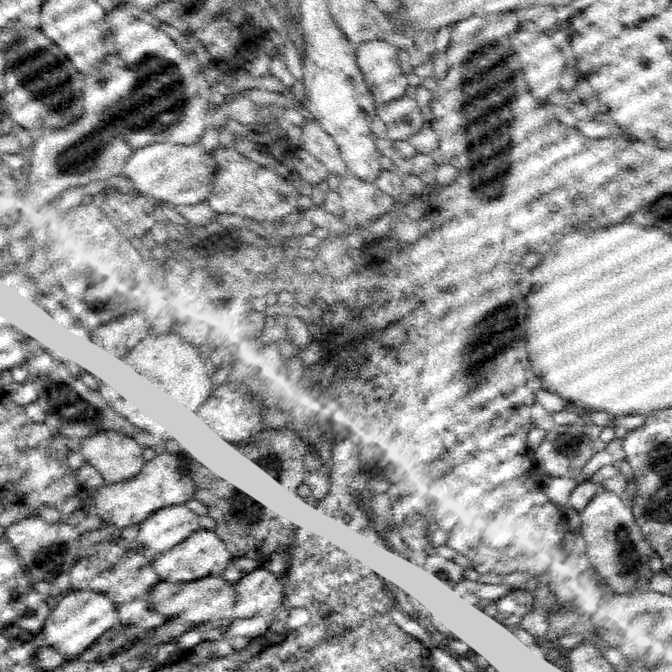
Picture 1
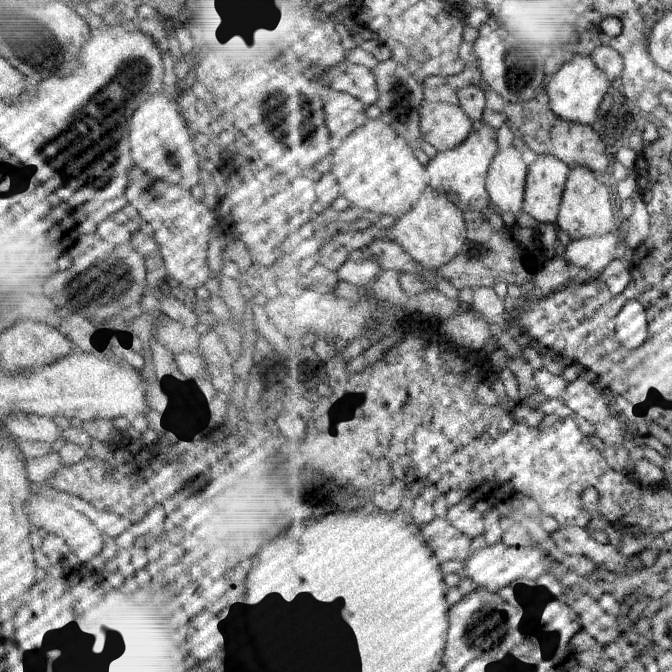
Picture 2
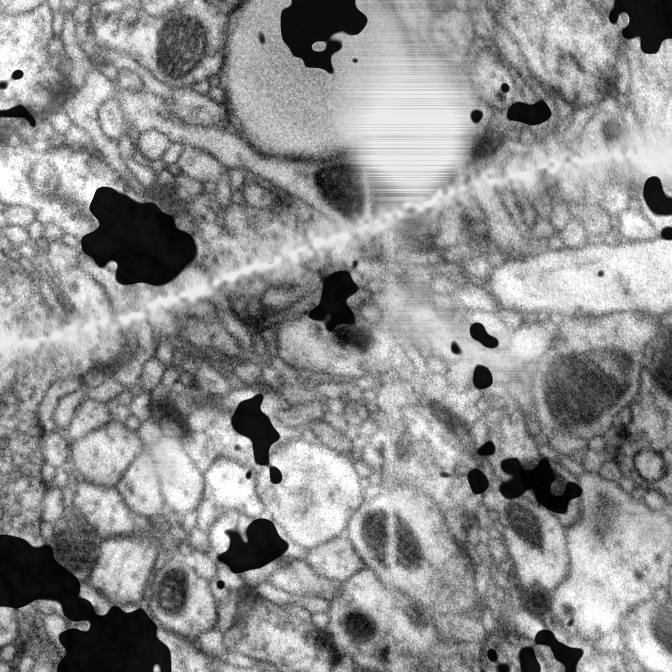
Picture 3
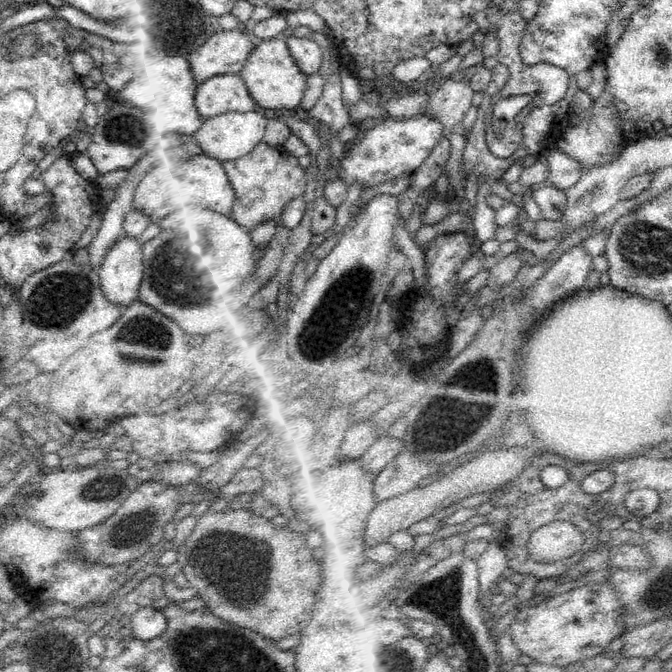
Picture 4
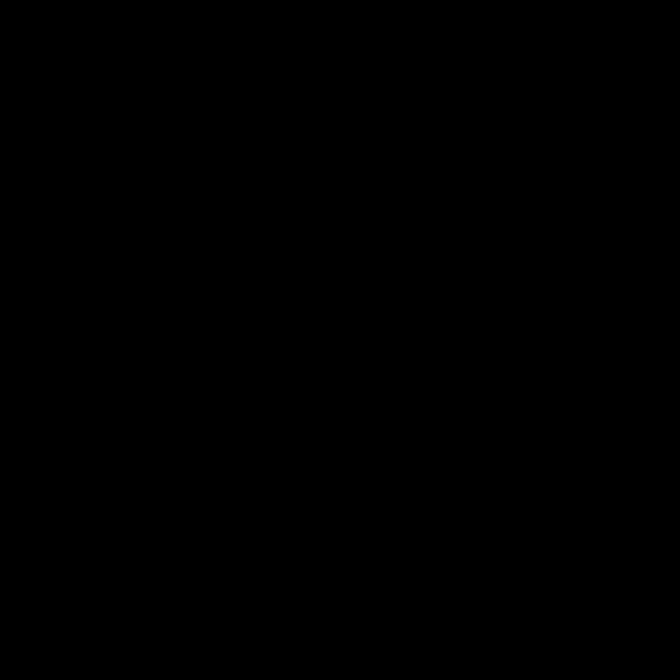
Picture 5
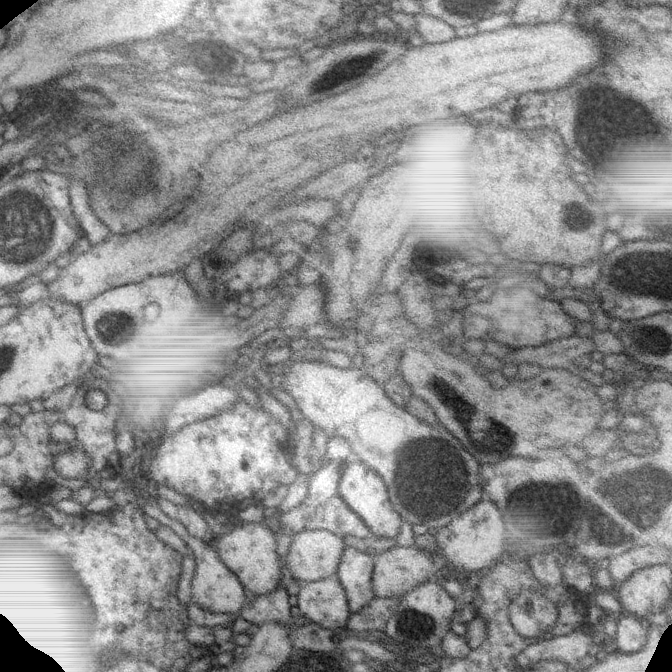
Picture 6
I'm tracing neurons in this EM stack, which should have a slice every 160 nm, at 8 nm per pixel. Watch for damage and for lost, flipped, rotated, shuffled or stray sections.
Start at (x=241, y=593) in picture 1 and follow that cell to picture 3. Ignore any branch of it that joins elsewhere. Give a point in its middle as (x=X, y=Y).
(x=89, y=414)

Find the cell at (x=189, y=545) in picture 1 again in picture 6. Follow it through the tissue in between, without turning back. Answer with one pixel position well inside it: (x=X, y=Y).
(x=322, y=603)

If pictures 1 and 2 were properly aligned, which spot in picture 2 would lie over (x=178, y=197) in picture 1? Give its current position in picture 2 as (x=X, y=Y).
(x=194, y=169)

